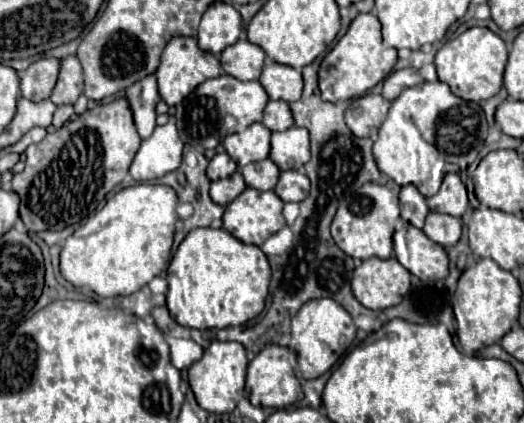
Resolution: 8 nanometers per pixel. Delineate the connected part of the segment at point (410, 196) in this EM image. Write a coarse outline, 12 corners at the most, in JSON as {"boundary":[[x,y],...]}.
{"boundary":[[403,186],[401,218],[423,228],[427,198],[415,186]]}

